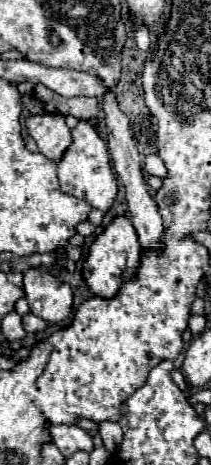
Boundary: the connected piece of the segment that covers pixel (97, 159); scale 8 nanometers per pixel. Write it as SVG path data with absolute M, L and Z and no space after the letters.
M80 121L72 129L72 145L66 149L66 153L58 161L58 179L60 179L60 189L66 195L84 199L86 203L90 203L90 207L100 209L100 211L112 209L114 197L118 191L116 175L112 171L110 153L108 153L104 139L98 135L98 131L88 121Z

